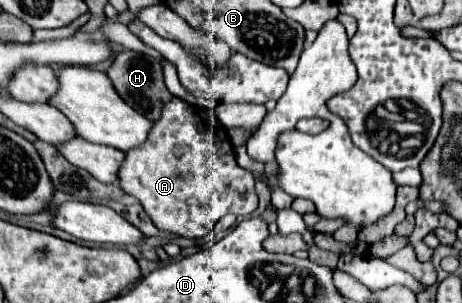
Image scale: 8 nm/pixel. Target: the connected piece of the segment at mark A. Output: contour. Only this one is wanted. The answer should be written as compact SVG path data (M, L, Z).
M174 97L164 105L162 119L154 123L148 141L142 147L136 147L126 153L126 161L118 175L120 175L120 187L142 203L144 211L160 231L168 231L188 239L204 237L206 233L212 231L216 221L228 213L250 215L258 207L254 177L250 175L250 171L244 171L236 163L230 137L216 119L214 111L190 105L178 97Z

